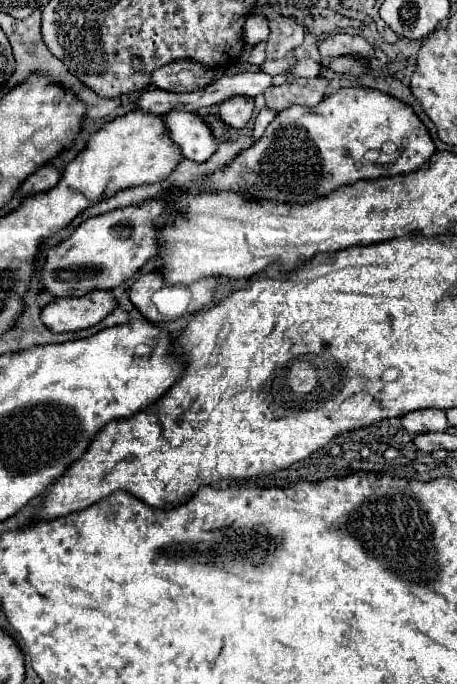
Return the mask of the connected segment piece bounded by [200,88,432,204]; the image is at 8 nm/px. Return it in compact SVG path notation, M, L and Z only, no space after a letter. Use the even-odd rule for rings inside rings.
M340 88L314 108L290 106L276 114L264 136L240 152L232 164L208 176L200 190L234 190L304 204L344 184L414 172L414 148L416 156L422 156L422 166L432 156L424 154L428 140L426 126L398 98L370 88ZM381 153L382 164L376 164Z

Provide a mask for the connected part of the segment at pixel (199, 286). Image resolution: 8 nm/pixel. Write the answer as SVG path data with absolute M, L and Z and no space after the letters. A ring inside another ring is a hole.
M204 278L192 284L192 300L188 306L188 312L196 312L198 308L204 308L212 302L212 294L216 292L218 280L216 278Z

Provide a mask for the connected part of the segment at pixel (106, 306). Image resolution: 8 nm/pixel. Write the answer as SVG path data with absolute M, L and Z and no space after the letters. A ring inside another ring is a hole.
M94 290L80 298L58 298L42 308L40 318L52 332L78 332L104 320L116 308L110 290Z

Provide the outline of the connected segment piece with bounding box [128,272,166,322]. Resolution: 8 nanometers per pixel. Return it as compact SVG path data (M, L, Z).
M150 272L144 274L140 278L136 278L130 286L128 286L128 298L130 302L144 314L146 320L150 322L164 322L166 318L156 310L154 302L152 302L152 294L164 286L164 280L158 272Z

